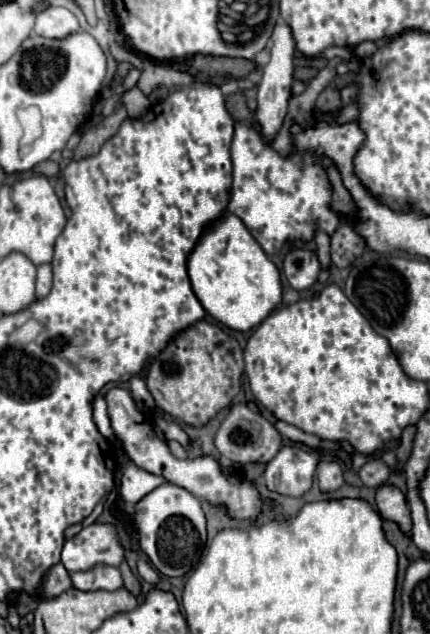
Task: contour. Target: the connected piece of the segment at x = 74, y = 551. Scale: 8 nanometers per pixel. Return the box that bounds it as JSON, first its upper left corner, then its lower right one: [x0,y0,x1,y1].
[62,523,124,571]

